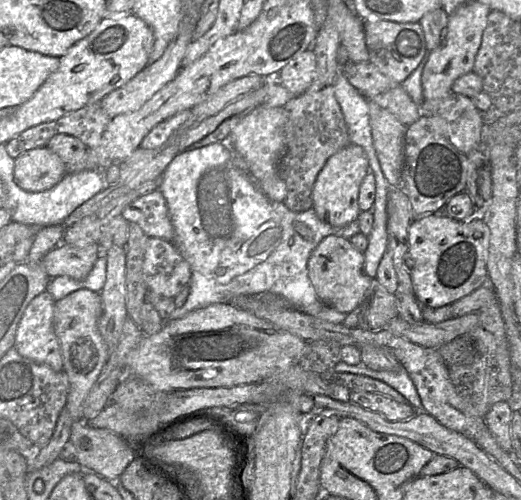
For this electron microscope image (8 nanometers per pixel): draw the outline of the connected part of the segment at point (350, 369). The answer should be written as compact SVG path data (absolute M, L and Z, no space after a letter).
M340 361L335 365L333 370L338 373L362 375L382 381L405 397L415 410L422 411L421 400L416 387L407 371L401 365L392 370L374 371L369 369L362 362L357 365L348 365Z

